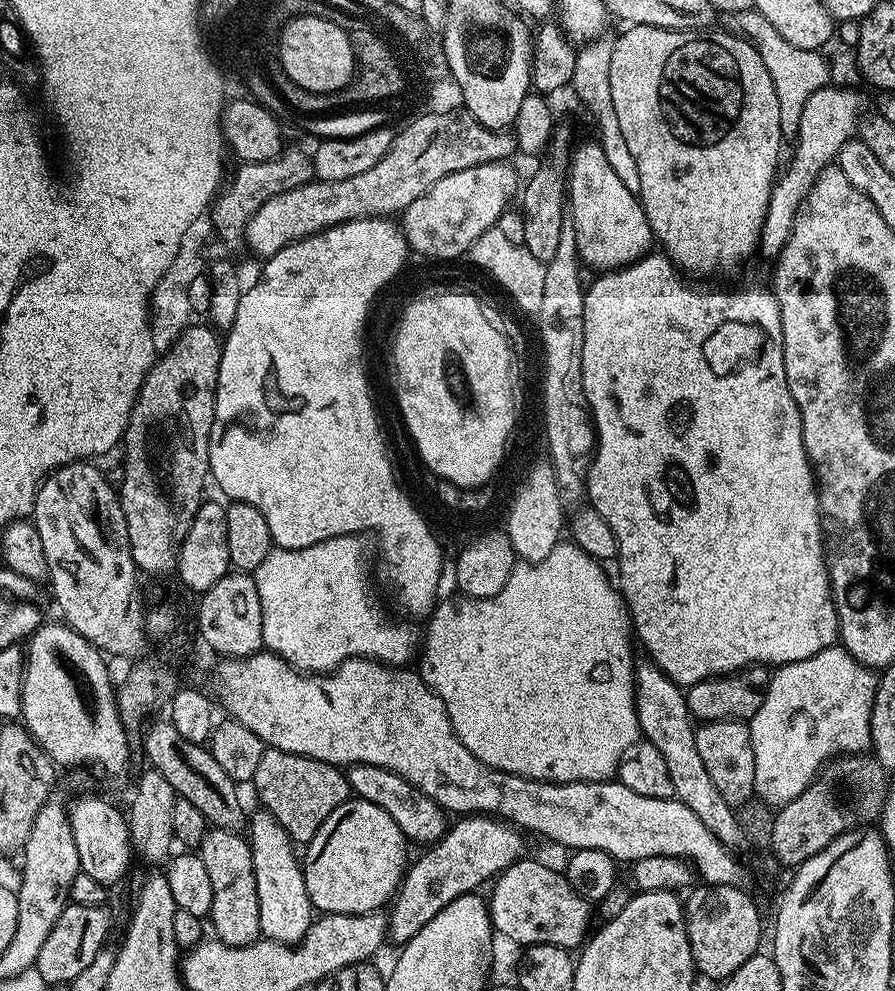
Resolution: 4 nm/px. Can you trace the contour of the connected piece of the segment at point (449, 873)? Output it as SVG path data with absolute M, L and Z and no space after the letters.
M468 814L457 820L460 821L455 821L441 840L409 863L396 889L390 904L392 910L386 914L388 936L396 946L410 942L442 906L450 906L459 896L475 893L483 880L491 881L525 855L521 829L511 823L491 814Z

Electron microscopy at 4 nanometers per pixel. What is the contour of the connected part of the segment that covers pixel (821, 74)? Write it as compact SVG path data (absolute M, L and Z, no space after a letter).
M744 8L735 13L734 20L738 26L737 31L759 51L763 65L770 73L771 82L778 97L778 115L781 118L782 134L786 140L796 136L798 126L801 125L802 109L809 101L810 94L825 87L828 83L828 66L820 56L819 51L800 50L782 38L771 26L770 22L753 8Z

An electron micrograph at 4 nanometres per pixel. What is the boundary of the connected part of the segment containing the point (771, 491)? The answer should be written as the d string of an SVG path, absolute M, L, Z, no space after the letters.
M649 254L633 264L618 268L614 272L597 275L588 291L584 293L585 302L585 341L582 345L582 382L585 386L585 398L591 411L595 425L595 449L590 460L587 476L587 499L590 507L598 510L606 522L614 530L614 538L618 538L618 565L620 564L620 580L618 588L624 597L624 602L632 621L635 639L649 652L651 663L658 665L674 683L681 686L691 686L700 680L710 680L714 676L735 674L741 668L749 666L779 666L798 662L818 654L822 650L833 647L840 635L836 603L832 600L832 587L828 581L828 567L824 561L824 541L820 534L820 498L816 486L816 478L812 465L802 442L802 418L794 398L790 394L790 386L786 382L786 366L784 365L784 343L782 342L782 318L778 310L778 302L767 287L736 288L733 292L699 292L687 284L679 268L663 254Z

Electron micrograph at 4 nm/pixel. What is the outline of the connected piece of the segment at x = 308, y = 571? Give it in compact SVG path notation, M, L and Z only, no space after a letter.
M353 534L350 536L335 536L329 540L318 542L314 546L306 546L305 548L278 548L273 547L270 554L266 554L266 559L263 560L262 566L258 566L254 573L256 585L258 586L258 602L262 602L262 638L264 639L264 648L274 655L280 656L288 664L292 665L297 672L301 674L327 674L332 669L338 667L342 662L346 662L355 656L365 656L368 660L379 660L380 663L389 666L408 666L417 659L418 649L422 644L421 629L416 629L412 624L396 625L382 609L376 605L374 596L374 588L369 584L366 588L360 588L360 584L370 582L372 572L372 560L374 564L374 544L372 544L367 535Z

